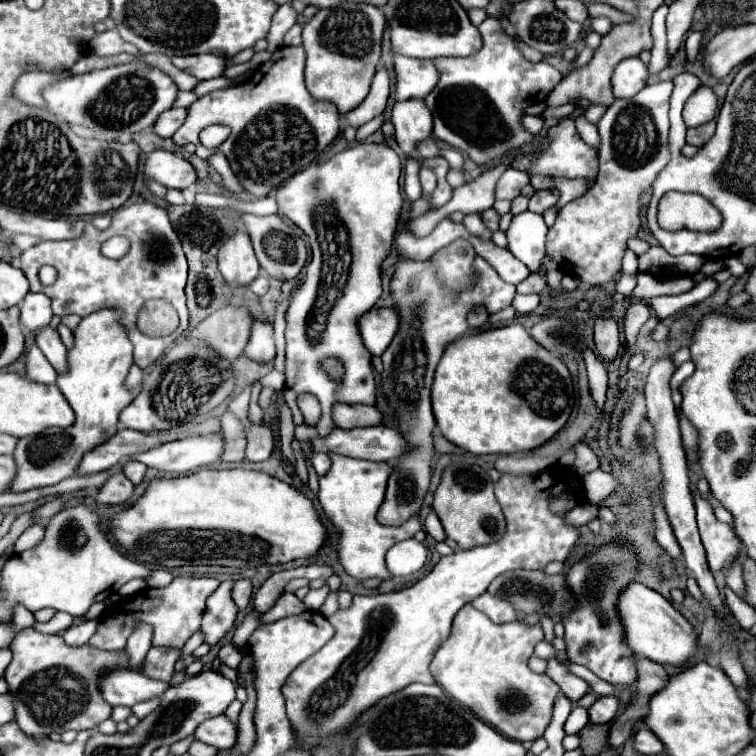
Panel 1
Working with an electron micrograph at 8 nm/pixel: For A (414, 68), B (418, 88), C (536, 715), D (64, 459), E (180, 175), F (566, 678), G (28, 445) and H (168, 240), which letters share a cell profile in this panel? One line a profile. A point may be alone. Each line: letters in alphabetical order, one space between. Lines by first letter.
A B
C
D G
E
F
H

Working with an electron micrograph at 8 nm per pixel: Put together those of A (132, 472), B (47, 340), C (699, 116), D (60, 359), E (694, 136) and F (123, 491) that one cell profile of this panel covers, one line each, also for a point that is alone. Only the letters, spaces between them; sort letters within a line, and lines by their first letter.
A
B D
C
E
F

